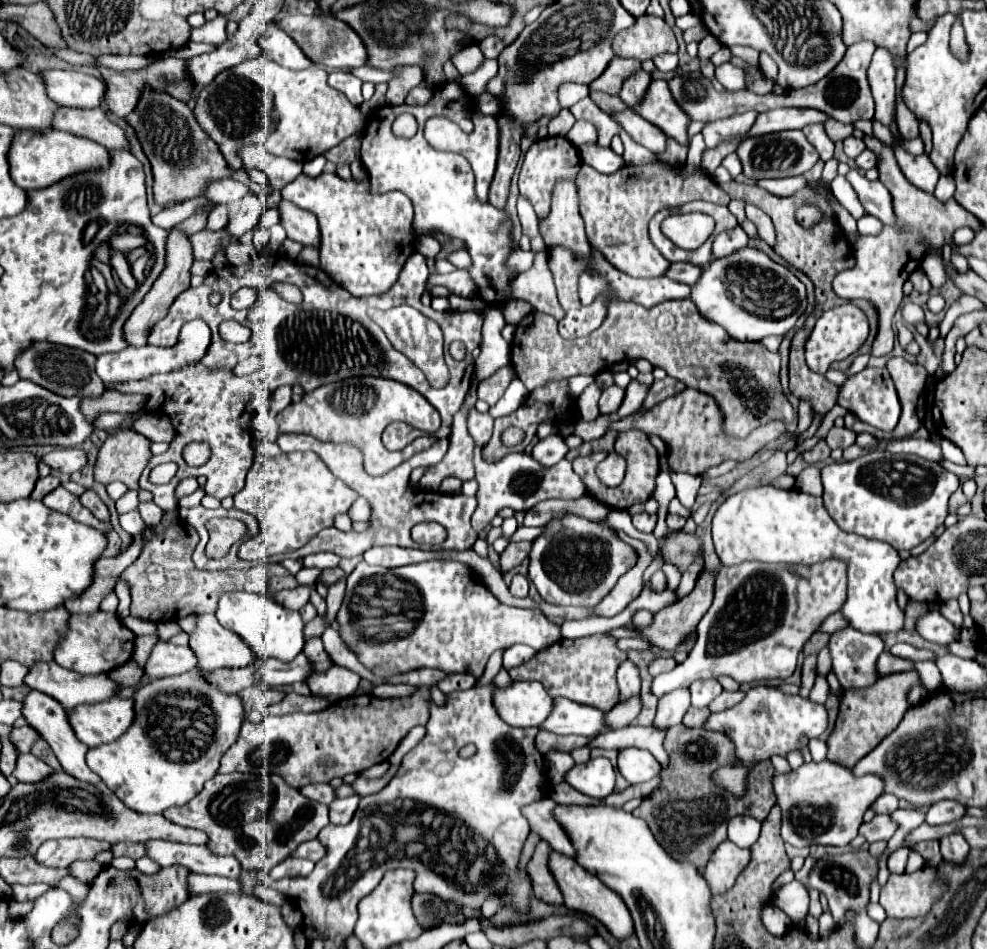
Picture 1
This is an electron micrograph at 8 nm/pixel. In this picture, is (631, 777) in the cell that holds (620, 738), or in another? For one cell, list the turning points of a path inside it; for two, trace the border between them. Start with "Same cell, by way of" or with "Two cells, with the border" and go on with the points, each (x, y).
Two cells, with the border (619, 750), (628, 747), (637, 747), (640, 749), (648, 750), (661, 764), (661, 767)

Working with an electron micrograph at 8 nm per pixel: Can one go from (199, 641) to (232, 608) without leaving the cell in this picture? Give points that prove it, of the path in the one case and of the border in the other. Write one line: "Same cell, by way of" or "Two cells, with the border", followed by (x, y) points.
Two cells, with the border (215, 614), (222, 627), (229, 629), (232, 633), (236, 633), (245, 643), (245, 646), (252, 650), (254, 661)

